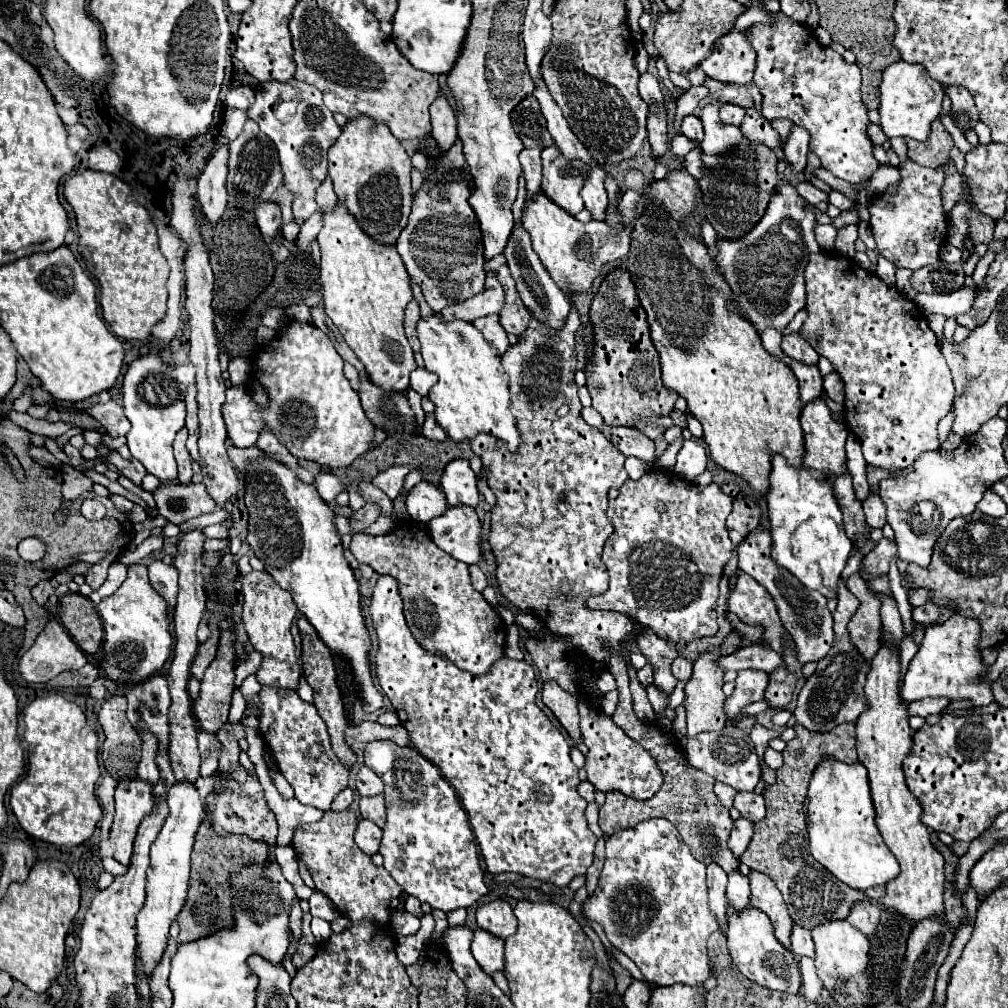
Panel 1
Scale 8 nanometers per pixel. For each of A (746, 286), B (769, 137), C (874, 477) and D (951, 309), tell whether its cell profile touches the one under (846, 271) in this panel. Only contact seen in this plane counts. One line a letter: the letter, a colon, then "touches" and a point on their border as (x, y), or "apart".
A: touches (804, 276)
B: apart
C: touches (883, 468)
D: touches (919, 309)

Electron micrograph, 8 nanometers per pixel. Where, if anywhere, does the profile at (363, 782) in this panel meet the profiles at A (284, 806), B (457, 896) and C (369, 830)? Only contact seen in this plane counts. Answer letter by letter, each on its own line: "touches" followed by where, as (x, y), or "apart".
A: apart
B: touches (376, 775)
C: apart

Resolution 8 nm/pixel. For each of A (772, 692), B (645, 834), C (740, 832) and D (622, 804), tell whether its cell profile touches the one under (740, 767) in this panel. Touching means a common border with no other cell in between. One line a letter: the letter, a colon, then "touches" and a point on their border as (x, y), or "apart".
A: apart
B: apart
C: apart
D: touches (697, 767)

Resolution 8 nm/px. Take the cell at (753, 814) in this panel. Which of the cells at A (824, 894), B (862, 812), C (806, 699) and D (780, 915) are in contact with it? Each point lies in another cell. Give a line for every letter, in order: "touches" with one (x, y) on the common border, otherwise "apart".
A: touches (765, 809)
B: apart
C: apart
D: apart

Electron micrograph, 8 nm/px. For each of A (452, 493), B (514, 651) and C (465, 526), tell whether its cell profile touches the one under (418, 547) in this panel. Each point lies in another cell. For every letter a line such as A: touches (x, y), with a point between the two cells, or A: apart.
A: apart
B: touches (504, 640)
C: touches (445, 551)

